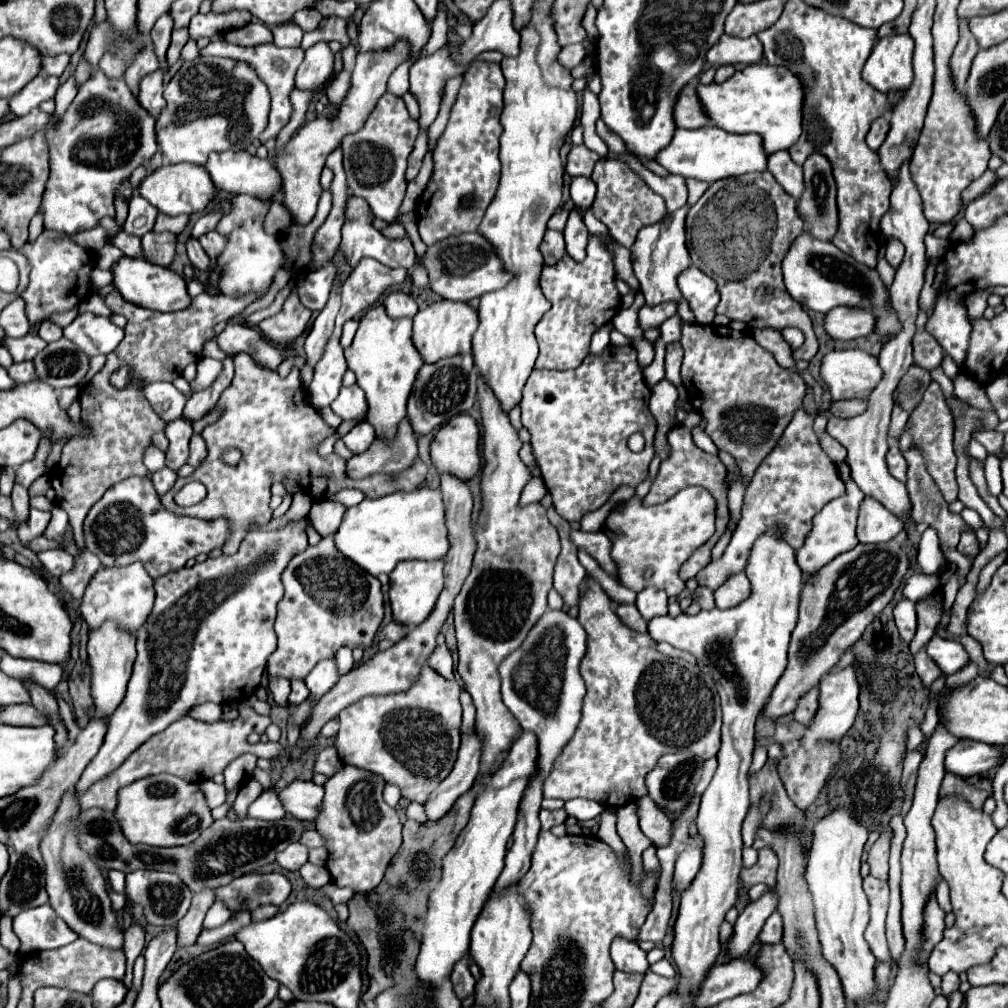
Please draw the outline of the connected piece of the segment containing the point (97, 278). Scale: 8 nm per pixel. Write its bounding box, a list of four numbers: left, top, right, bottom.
[90,268,113,290]

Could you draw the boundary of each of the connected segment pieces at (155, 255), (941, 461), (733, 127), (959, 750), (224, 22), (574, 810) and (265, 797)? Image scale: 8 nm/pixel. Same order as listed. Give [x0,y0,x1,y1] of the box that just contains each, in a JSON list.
[[142,232,176,266],[910,382,958,502],[698,64,804,154],[944,740,1004,776],[190,10,252,40],[566,798,606,820],[248,790,285,820]]

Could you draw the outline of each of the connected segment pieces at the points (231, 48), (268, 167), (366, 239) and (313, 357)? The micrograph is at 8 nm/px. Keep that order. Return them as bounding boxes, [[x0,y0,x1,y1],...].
[[200,40,304,142],[206,150,282,200],[340,194,416,268],[300,284,340,388]]

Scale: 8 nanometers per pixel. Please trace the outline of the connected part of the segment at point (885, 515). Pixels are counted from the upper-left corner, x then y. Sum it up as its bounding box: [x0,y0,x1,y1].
[856,498,904,544]

